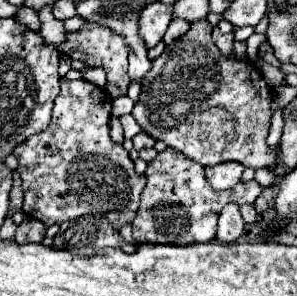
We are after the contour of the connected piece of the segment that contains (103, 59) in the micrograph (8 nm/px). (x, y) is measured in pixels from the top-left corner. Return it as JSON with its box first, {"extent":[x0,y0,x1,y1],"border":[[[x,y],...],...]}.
{"extent":[60,22,130,98],"border":[[[84,22],[80,30],[68,32],[68,34],[66,34],[66,40],[60,44],[60,52],[62,52],[64,56],[68,56],[70,60],[82,60],[82,62],[86,62],[88,66],[100,66],[100,68],[104,68],[106,74],[108,74],[106,90],[108,90],[110,98],[126,96],[130,78],[126,78],[128,48],[126,48],[122,36],[118,36],[118,34],[112,32],[110,28],[104,28],[104,26],[98,26],[98,24]]]}

